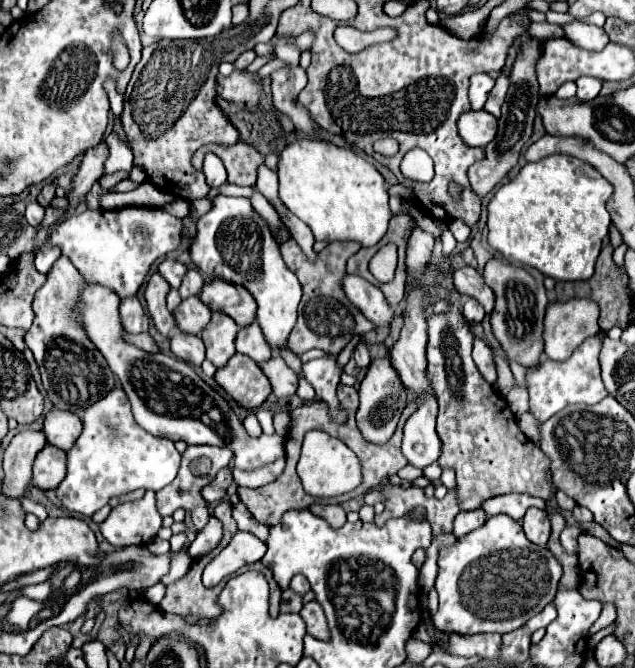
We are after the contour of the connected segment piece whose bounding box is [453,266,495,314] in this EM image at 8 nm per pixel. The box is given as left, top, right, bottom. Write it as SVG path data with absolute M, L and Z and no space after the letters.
M463 266L463 268L455 270L453 272L453 288L457 292L461 292L461 296L469 296L473 300L479 300L479 304L483 304L485 312L491 314L495 296L491 292L491 288L485 284L483 276L475 268Z

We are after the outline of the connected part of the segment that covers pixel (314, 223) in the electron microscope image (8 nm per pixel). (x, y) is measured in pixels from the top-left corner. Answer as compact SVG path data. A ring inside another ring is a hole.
M299 138L279 154L279 198L315 234L315 240L353 240L375 246L387 232L391 210L381 172L355 150L321 138Z

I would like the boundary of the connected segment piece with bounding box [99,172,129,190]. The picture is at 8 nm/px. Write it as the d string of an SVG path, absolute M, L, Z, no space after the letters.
M115 172L115 174L103 174L99 184L105 188L105 190L111 190L115 184L119 184L123 178L127 178L129 174L127 172Z

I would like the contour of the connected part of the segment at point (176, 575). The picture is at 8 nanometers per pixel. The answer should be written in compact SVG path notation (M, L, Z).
M188 553L173 554L171 559L173 564L170 566L169 574L163 576L163 580L161 580L165 586L171 584L171 582L175 582L175 580L179 580L179 578L183 578L183 576L187 574L193 562L193 559L187 554Z

